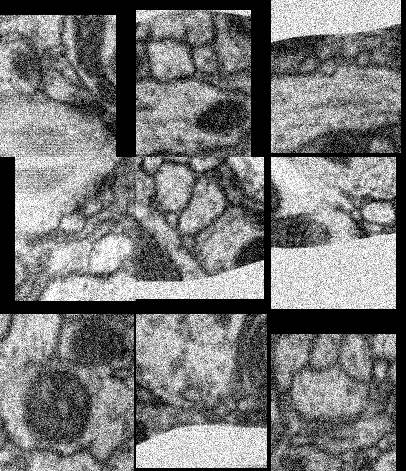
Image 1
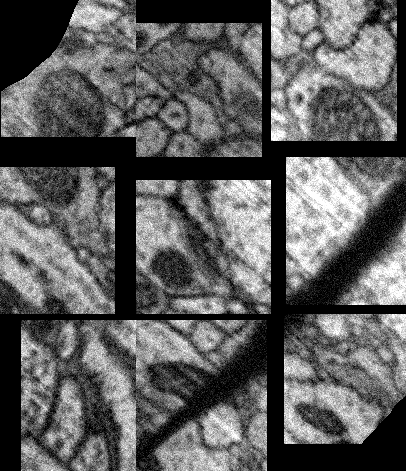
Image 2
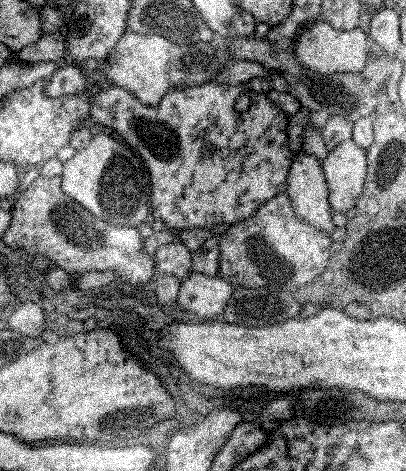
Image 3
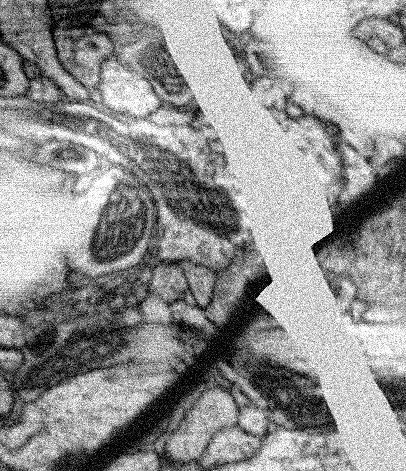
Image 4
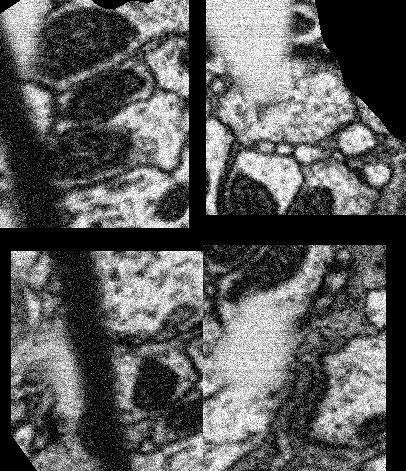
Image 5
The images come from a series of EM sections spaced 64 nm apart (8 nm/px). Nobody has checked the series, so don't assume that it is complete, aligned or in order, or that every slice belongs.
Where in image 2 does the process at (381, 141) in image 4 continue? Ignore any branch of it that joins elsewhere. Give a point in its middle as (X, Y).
(173, 115)

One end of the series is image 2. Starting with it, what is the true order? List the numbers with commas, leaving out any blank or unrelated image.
2, 1, 5, 3, 4

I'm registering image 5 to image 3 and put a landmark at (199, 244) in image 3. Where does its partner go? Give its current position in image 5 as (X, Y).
(200, 335)

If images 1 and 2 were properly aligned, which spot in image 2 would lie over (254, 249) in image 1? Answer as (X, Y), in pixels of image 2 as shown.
(166, 255)

